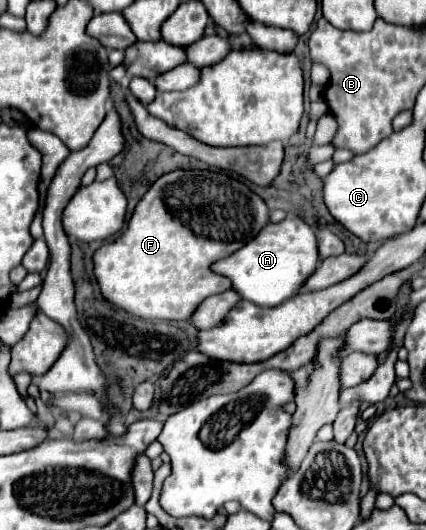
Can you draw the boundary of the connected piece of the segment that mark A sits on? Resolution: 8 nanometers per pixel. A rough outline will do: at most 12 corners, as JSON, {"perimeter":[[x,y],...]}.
{"perimeter":[[303,219],[269,223],[215,261],[241,299],[281,305],[315,271]]}

